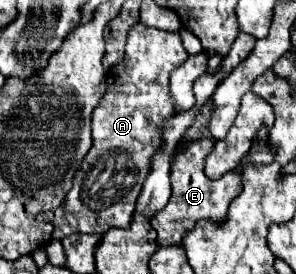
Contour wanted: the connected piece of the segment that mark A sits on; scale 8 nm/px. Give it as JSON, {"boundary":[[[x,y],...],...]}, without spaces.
{"boundary":[[[139,22],[127,32],[127,38],[125,60],[111,68],[107,92],[93,110],[93,146],[75,172],[71,192],[61,208],[37,216],[39,222],[53,224],[55,240],[75,232],[105,234],[109,228],[129,228],[153,152],[161,146],[161,124],[177,114],[169,96],[169,74],[189,56],[181,36]]]}

